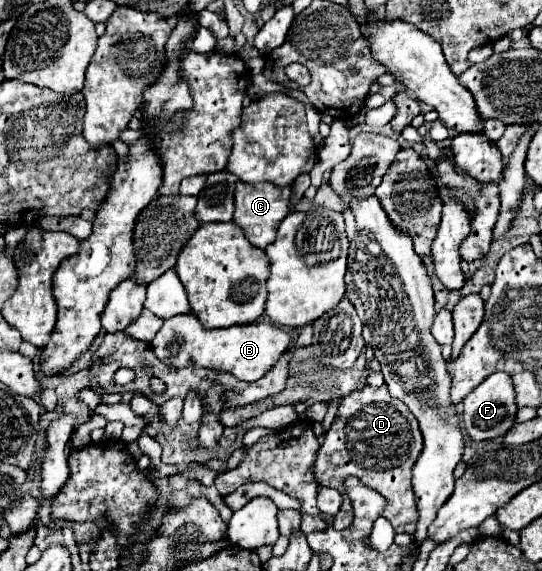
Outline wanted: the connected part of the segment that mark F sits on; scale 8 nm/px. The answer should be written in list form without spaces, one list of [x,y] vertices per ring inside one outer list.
[[[494,372],[464,398],[464,426],[472,440],[492,440],[504,436],[518,414],[514,400],[514,384],[506,372]]]

